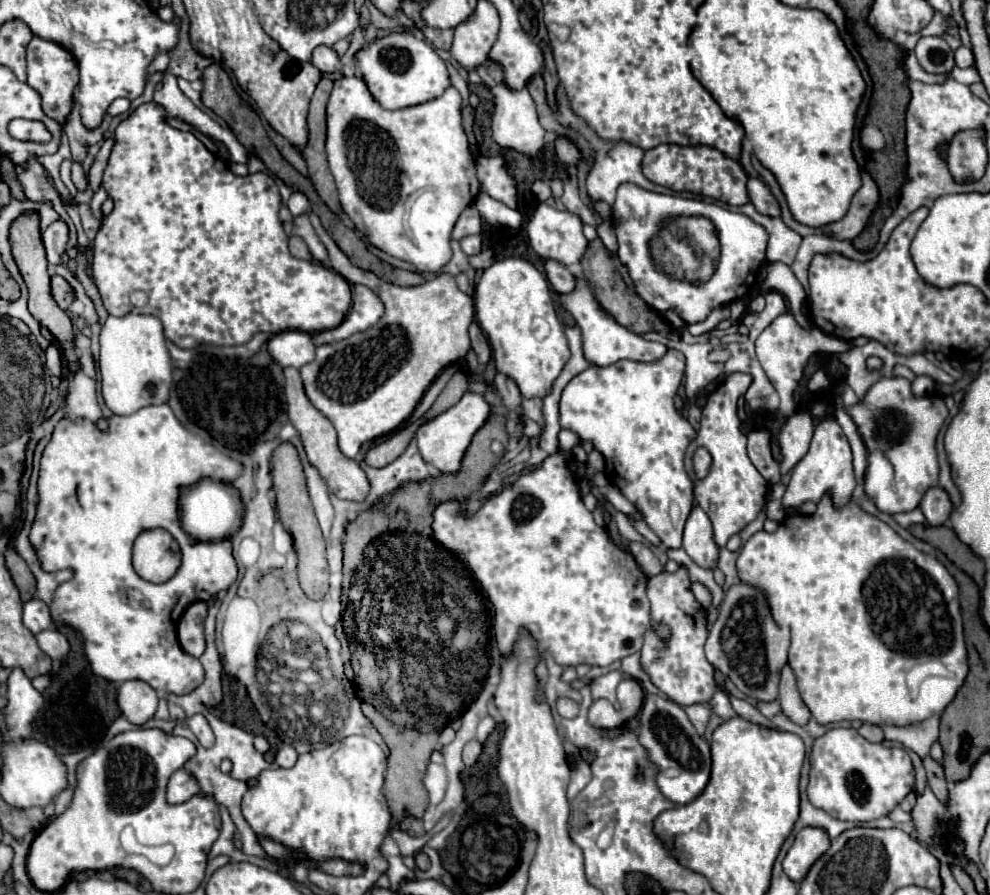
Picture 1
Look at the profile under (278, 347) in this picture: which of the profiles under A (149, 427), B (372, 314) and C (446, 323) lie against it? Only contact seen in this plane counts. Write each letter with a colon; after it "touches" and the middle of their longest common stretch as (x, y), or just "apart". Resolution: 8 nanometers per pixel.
A: apart
B: touches (312, 340)
C: touches (311, 360)

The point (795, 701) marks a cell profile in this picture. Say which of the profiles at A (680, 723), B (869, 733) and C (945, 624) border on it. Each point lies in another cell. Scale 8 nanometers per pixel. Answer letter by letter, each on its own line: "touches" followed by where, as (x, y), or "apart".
A: apart
B: apart
C: touches (799, 692)

